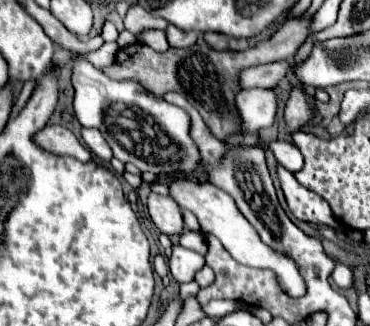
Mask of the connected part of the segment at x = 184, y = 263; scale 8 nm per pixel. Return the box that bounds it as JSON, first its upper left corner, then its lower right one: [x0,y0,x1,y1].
[168,244,204,282]

